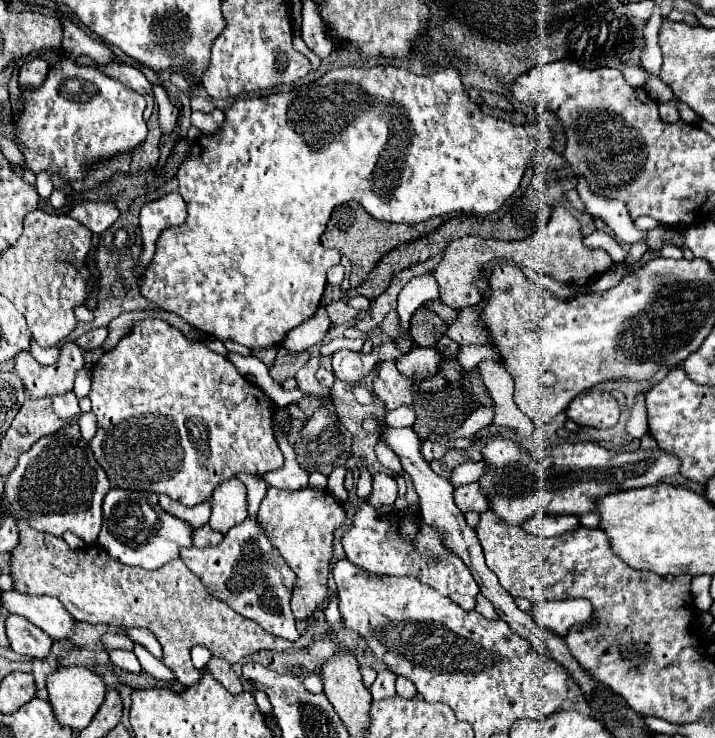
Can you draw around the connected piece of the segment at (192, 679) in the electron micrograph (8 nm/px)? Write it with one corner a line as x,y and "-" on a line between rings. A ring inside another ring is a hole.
19,521
19,535
21,543
11,551
17,591
25,595
57,597
77,621
117,629
151,631
163,647
163,663
186,687
197,685
201,677
211,674
231,695
243,691
241,679
233,673
230,663
237,663
241,657
263,649
263,627
235,613
225,601
211,595
209,589
203,587
201,579
197,579
181,559
149,571
123,565
101,545
73,551
67,547
63,537
39,533
25,521
-
193,645
203,645
213,655
203,669
196,669
189,659
189,649

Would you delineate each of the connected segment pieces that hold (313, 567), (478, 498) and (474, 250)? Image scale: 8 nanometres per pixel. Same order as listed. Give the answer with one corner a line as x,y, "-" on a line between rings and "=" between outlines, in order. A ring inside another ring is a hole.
269,487
261,509
257,513
259,523
269,531
273,545
279,549
287,565
297,575
297,585
291,599
291,609
295,619
307,619
327,597
327,577
329,577
329,559
331,559
331,541
333,531
345,521
343,505
329,493
319,489
299,489
283,491
=
469,483
469,485
465,485
465,487
455,489
453,499
455,499
455,503
457,503
457,507
459,507
459,511
461,511
463,515
467,515
469,511
475,511
475,513
481,515
481,511
487,511
487,509
489,509
489,503
487,503
487,499
479,493
479,485
477,485
477,483
=
557,205
553,209
549,223
529,239
497,241
497,239
465,237
465,239
451,241
439,265
433,271
433,277
439,285
439,301
449,307
469,307
473,303
479,303
481,289
477,287
477,279
483,275
483,267
491,267
491,263
497,263
497,261
515,263
517,267
529,267
559,283
567,283
575,287
589,285
595,277
605,273
613,263
607,251
585,247
579,221
561,205

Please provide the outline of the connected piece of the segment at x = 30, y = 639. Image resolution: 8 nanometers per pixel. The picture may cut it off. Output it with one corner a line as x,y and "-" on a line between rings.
9,615
7,621
7,637
11,643
11,649
19,655
27,655
31,659
45,659
51,655
53,641
49,635
45,635
39,627
23,619
21,615

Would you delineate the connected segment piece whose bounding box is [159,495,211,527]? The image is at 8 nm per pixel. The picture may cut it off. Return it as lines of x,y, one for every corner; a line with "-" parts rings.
159,495
159,505
169,511
171,515
189,521
193,527
201,527
209,521
209,511
211,511
211,501
199,503
197,507
185,507
183,503
173,503
173,499
169,499
167,495

